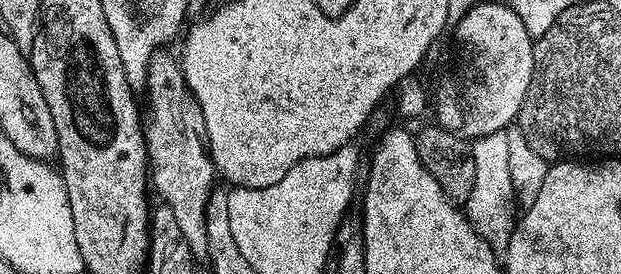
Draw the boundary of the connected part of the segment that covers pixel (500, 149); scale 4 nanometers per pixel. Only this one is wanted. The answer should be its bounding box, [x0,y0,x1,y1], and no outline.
[465,131,517,251]

